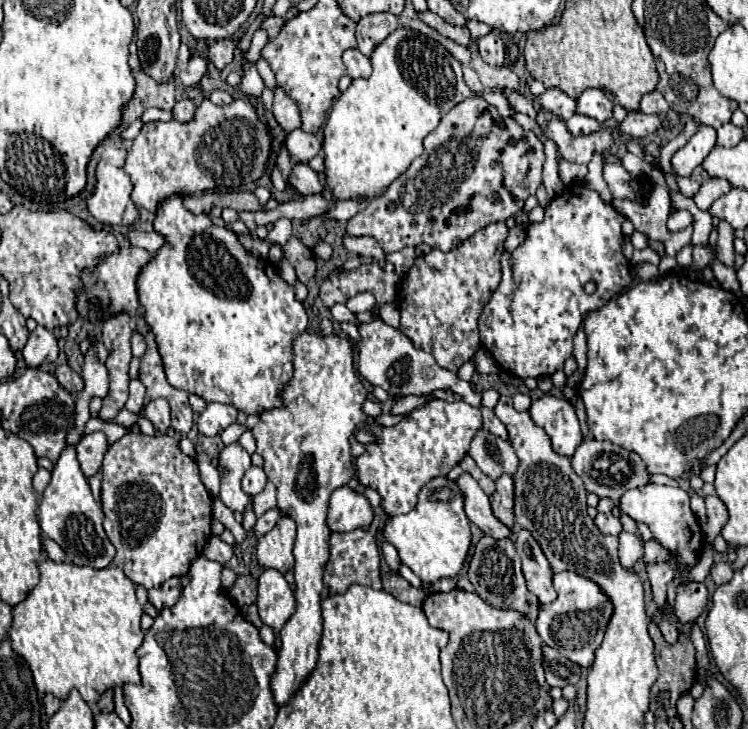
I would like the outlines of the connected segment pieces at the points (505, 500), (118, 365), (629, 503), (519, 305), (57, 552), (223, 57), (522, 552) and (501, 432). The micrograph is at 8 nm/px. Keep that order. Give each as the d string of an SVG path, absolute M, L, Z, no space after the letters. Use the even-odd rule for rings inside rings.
M502 473L496 479L496 491L494 491L494 495L490 499L492 499L492 511L494 511L494 515L506 527L512 527L514 525L514 513L512 513L514 485L512 485L512 477L508 473Z
M116 315L104 323L102 343L108 349L106 369L110 375L110 391L104 397L104 405L100 409L100 417L116 417L128 399L128 363L132 359L130 353L130 315Z
M648 483L646 487L630 489L620 499L620 509L638 523L646 523L652 531L652 539L670 551L668 563L674 567L696 567L702 547L702 533L696 515L690 509L690 495L680 487L666 487Z
M570 185L562 195L550 201L544 209L544 221L530 223L526 227L524 243L514 251L504 251L510 259L512 279L514 279L514 301L510 307L486 305L480 323L480 341L484 349L496 359L500 369L522 379L552 375L564 367L564 361L572 355L572 337L578 331L584 315L610 301L612 295L620 293L632 283L630 265L622 255L622 223L626 217L606 203L598 191L584 185ZM588 281L596 283L594 295L586 295L584 285Z
M46 539L44 541L44 547L46 547L46 551L48 551L48 557L52 559L52 561L56 561L56 563L64 563L68 557L66 557L66 553L54 543L54 541L50 541L50 539Z
M224 39L224 41L214 41L210 45L210 51L208 51L208 59L218 67L218 69L224 69L226 65L232 63L232 53L236 42L231 39Z
M522 529L516 531L514 543L516 543L516 553L522 559L522 571L528 589L538 597L542 605L552 603L556 599L556 591L552 585L554 573L550 569L550 563L542 555L542 549L538 547L538 543L534 543L532 535Z
M494 411L482 413L482 421L484 421L484 427L486 427L492 435L498 435L498 437L506 439L506 427L502 427L502 421L494 415Z

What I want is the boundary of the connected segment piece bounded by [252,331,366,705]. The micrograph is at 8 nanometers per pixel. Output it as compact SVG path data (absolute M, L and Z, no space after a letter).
M304 331L294 339L292 355L294 355L294 361L292 361L294 373L292 373L292 379L280 391L282 407L264 411L260 415L260 421L252 429L252 435L256 437L256 445L258 445L256 453L264 457L264 471L278 491L276 509L282 515L292 517L298 525L298 537L294 543L296 611L280 631L282 649L278 653L278 663L276 663L276 671L272 679L272 695L276 705L282 705L286 703L286 699L290 699L290 695L298 689L298 683L302 683L302 679L310 675L318 659L318 643L322 635L322 615L320 615L320 599L324 591L322 575L328 561L328 539L330 539L330 529L326 527L326 507L328 507L328 499L332 491L346 485L354 475L354 461L350 455L350 437L366 419L366 413L362 411L366 389L352 367L352 343L348 339L340 339L334 335L328 335L328 337L312 335Z

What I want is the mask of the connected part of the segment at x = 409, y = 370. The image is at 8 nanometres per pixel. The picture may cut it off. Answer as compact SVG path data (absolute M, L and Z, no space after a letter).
M378 315L370 323L358 325L358 333L360 333L360 341L354 343L358 353L358 373L370 385L378 385L390 395L400 399L408 395L430 395L436 389L450 389L468 405L476 409L484 409L482 397L474 393L468 381L462 381L456 373L442 369L430 353L414 347L414 343L402 331L386 325Z

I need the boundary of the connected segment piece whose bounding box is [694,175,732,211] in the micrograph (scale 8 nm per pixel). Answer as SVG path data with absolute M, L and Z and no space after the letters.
M706 175L706 179L702 181L700 191L698 191L696 197L694 197L694 203L696 203L702 211L706 211L706 209L710 207L710 203L714 203L714 199L726 195L730 189L732 189L732 185L730 185L726 179L718 179L718 177Z

